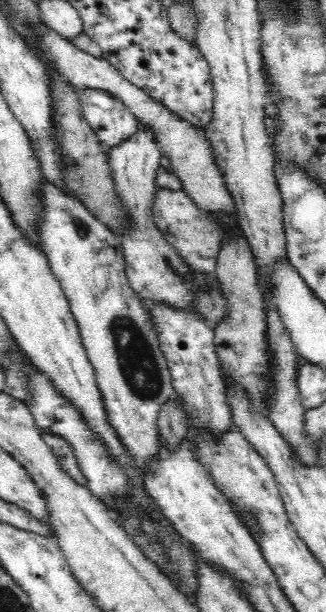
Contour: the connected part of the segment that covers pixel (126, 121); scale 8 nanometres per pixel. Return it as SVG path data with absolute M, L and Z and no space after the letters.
M98 89L79 91L82 112L105 148L118 146L133 136L139 123L134 113L109 92Z

